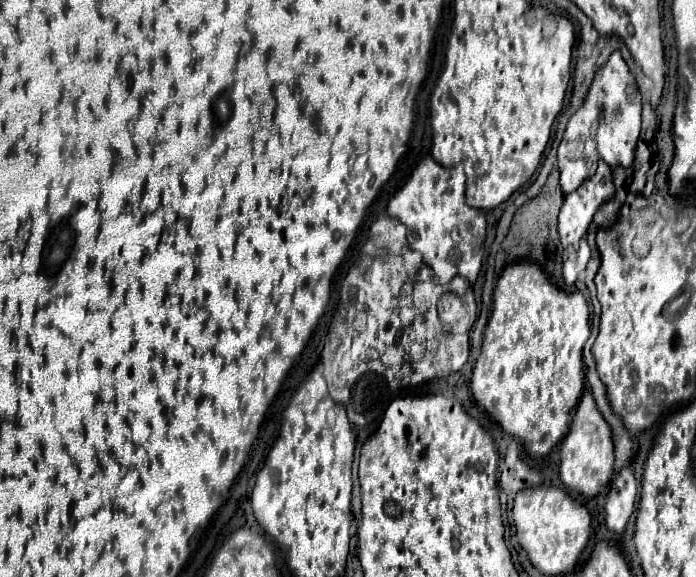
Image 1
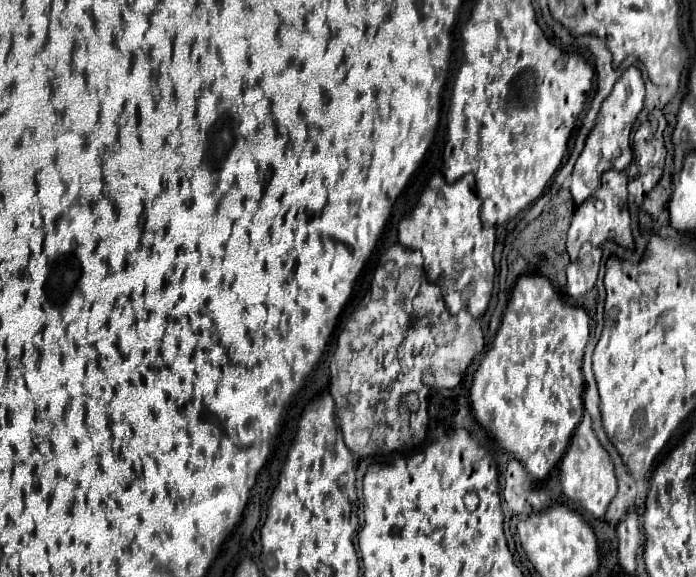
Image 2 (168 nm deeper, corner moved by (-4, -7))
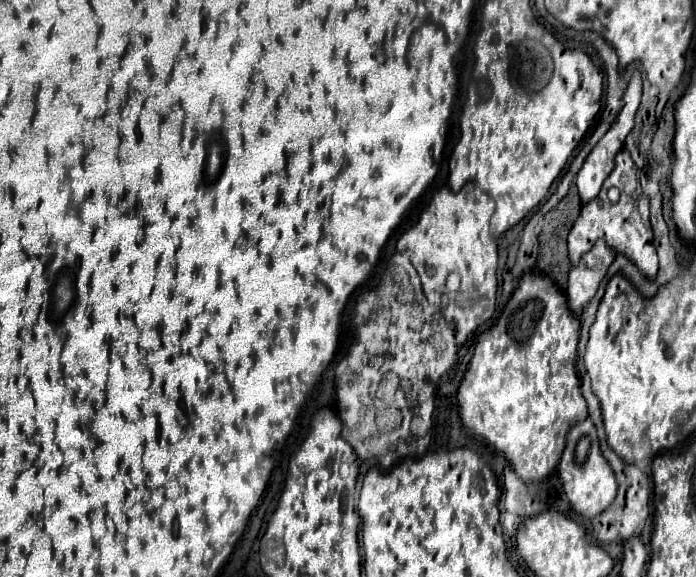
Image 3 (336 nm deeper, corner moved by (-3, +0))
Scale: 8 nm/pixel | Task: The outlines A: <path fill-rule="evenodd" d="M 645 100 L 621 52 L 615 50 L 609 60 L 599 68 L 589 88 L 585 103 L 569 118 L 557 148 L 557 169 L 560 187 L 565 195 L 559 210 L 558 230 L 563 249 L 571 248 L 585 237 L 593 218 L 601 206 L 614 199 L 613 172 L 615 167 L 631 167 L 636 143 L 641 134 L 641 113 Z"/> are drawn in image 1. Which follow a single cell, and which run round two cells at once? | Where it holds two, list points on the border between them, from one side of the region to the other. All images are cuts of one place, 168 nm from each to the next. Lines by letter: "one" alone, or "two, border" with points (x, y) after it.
A: two, border (613, 168), (601, 160), (591, 176), (580, 186), (565, 195)

